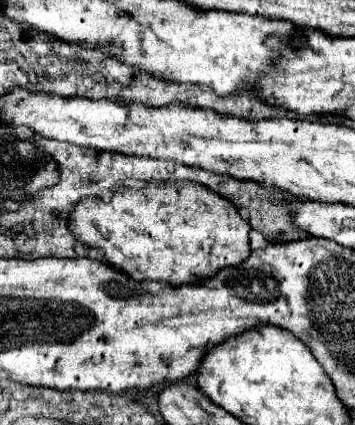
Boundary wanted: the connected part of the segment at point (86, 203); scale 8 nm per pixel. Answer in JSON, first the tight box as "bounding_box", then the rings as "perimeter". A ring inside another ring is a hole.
{"bounding_box":[69,182,251,286],"perimeter":[[[145,182],[139,190],[127,188],[125,192],[115,194],[109,202],[89,196],[89,200],[81,200],[69,216],[69,232],[73,232],[73,236],[77,236],[85,246],[101,250],[105,262],[113,268],[133,276],[135,280],[163,280],[175,286],[191,284],[193,278],[209,278],[217,270],[245,260],[251,254],[249,230],[251,226],[241,218],[233,202],[195,182]]]}

